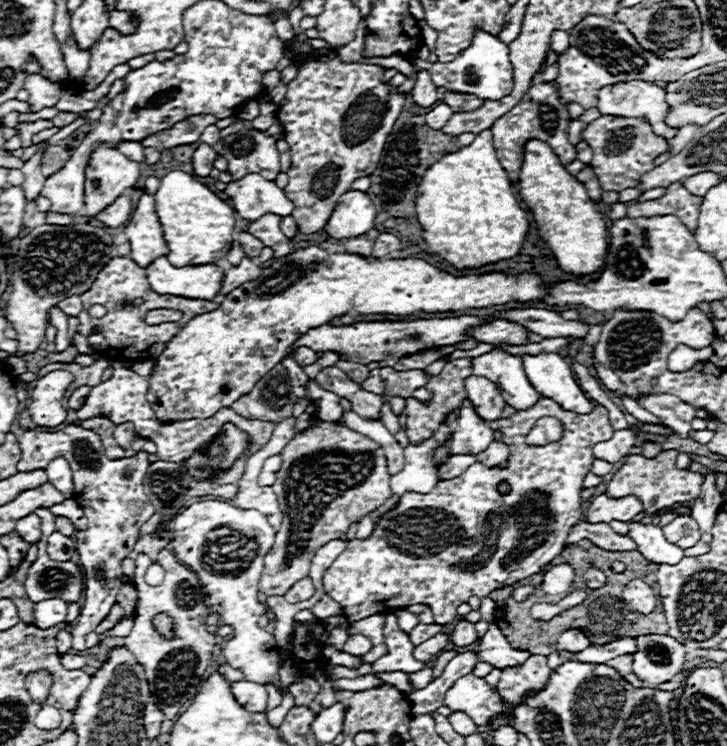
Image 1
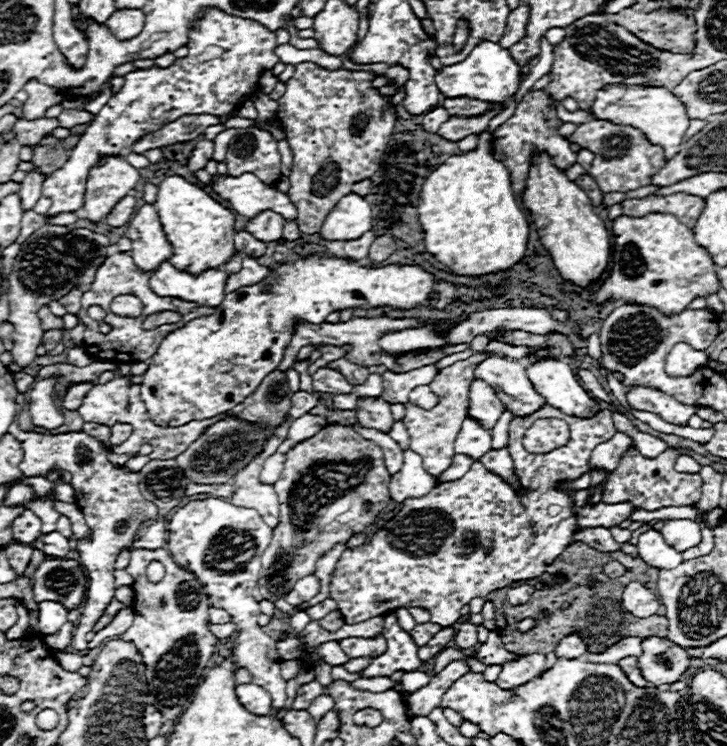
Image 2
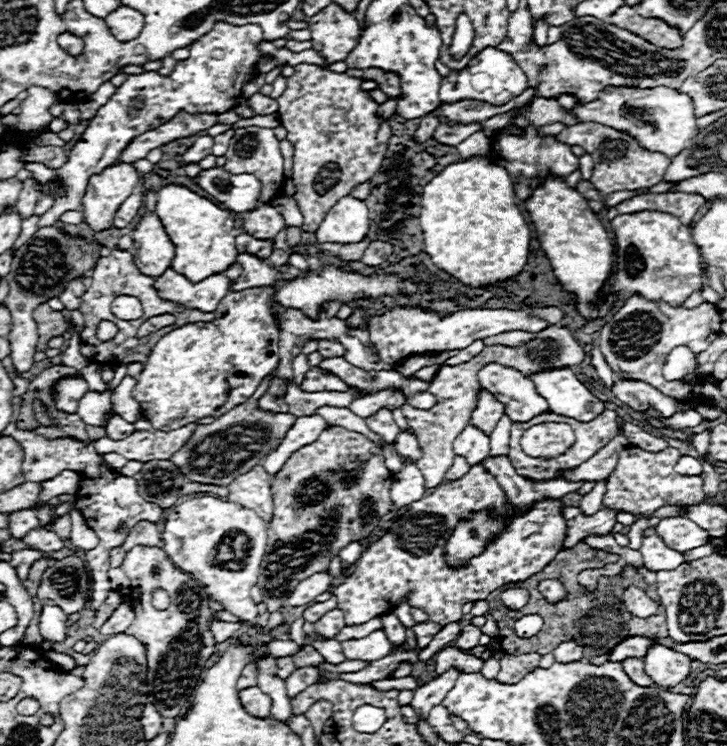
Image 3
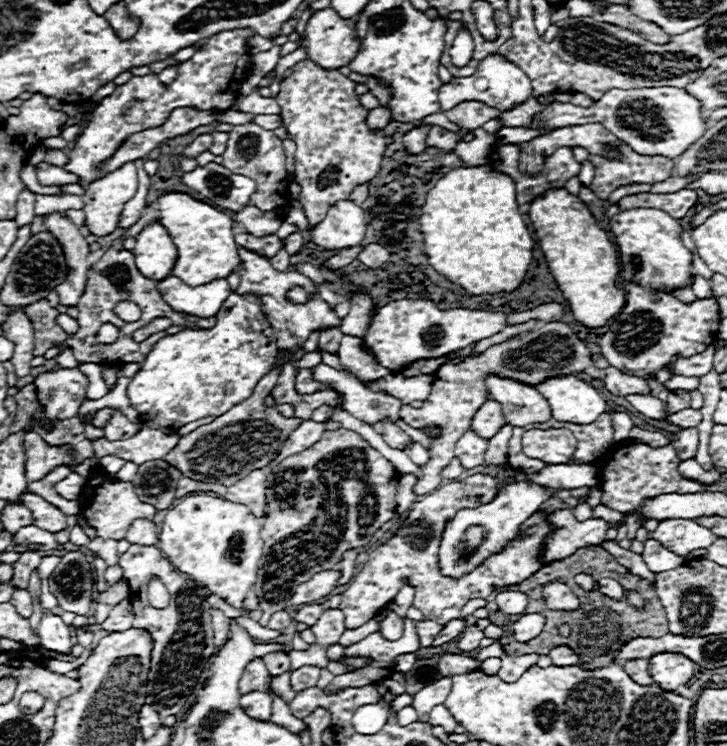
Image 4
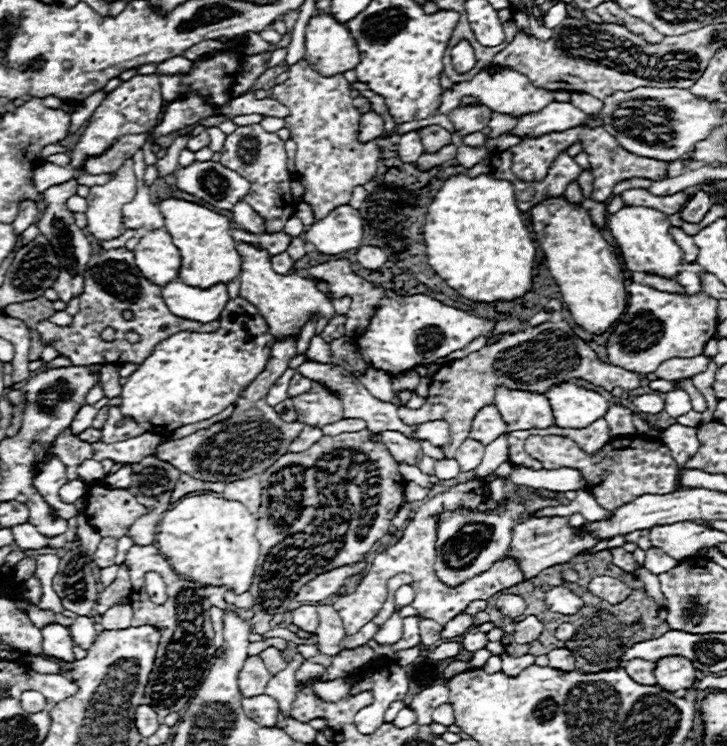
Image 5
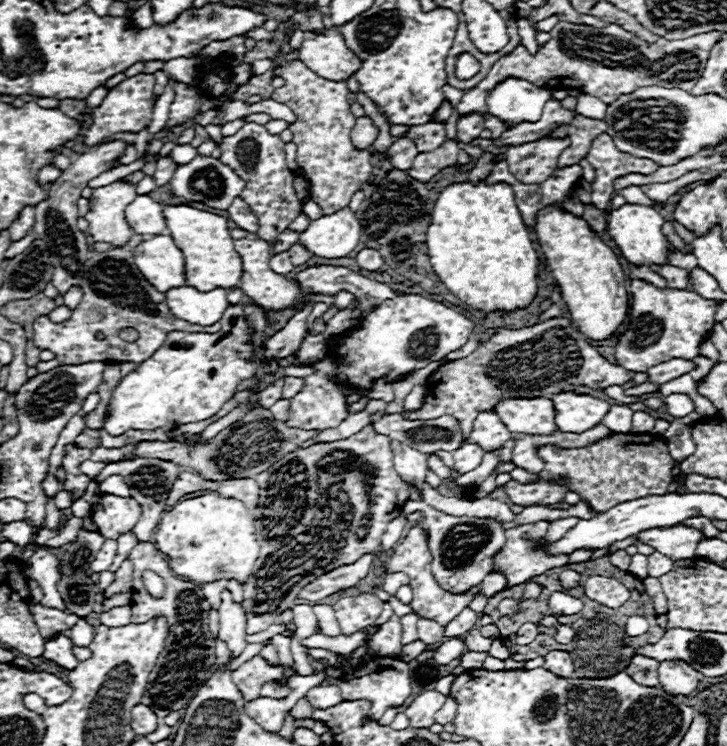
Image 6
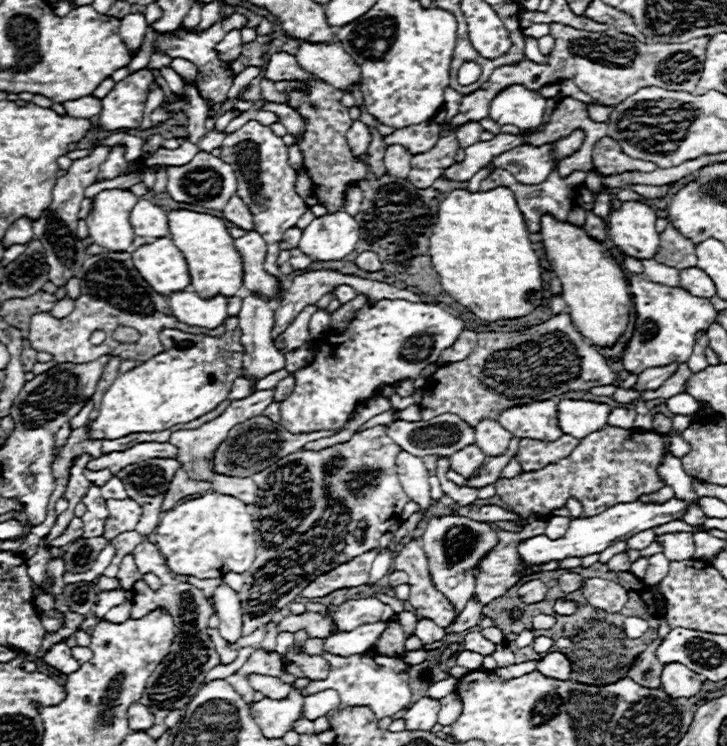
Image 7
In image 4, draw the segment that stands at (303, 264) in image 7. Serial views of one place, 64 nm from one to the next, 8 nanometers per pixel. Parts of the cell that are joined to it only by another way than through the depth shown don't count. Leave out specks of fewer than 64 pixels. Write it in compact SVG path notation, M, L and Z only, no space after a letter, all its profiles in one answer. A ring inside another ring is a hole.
M300 232L290 234L290 236L286 238L286 252L288 252L288 254L298 254L302 248L304 248L304 240L302 240Z

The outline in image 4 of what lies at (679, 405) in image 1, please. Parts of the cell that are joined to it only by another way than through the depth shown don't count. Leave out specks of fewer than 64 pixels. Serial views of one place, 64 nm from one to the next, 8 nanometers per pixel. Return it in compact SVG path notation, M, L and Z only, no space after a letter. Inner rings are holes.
M548 322L548 324L540 326L538 330L532 330L524 336L510 338L502 344L496 344L496 346L484 350L482 354L468 356L460 364L450 364L448 362L448 364L440 366L434 374L432 392L426 398L426 404L422 408L404 406L408 412L400 412L400 418L412 428L424 428L424 426L430 426L430 424L442 428L442 438L432 442L430 462L422 468L424 478L414 486L414 492L418 496L426 496L440 486L440 482L442 482L440 470L454 458L452 450L454 450L456 442L468 432L472 416L476 414L476 410L490 398L488 388L486 388L486 376L498 374L498 376L506 376L506 378L512 378L512 380L522 382L522 384L538 386L540 382L544 382L548 378L576 374L576 372L586 372L592 378L602 380L606 390L616 394L616 396L650 394L648 384L646 384L644 378L624 374L624 372L620 372L618 368L612 368L612 366L598 368L592 360L590 350L586 348L586 344L580 338L576 338L572 328L564 322Z

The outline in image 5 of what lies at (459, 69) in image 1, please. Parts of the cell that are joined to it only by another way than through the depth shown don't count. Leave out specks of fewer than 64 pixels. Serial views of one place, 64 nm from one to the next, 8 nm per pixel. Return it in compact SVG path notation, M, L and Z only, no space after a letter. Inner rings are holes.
M486 72L478 74L470 84L456 84L452 90L444 90L442 92L442 104L438 108L440 114L448 116L462 100L462 96L466 94L472 94L472 96L478 96L478 100L482 100L484 106L488 106L492 112L498 112L498 114L510 114L510 116L526 116L526 114L536 114L540 112L546 104L550 104L554 100L552 92L550 90L542 90L542 88L536 88L530 84L530 80L526 80L526 76L518 74L518 72L496 72L494 76Z

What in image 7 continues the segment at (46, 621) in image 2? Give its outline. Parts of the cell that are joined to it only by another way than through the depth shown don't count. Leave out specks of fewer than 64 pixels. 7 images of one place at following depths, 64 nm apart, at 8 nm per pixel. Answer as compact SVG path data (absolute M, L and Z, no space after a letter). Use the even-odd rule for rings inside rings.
M60 642L54 648L50 648L46 652L46 656L42 658L42 662L56 668L56 670L60 670L62 674L72 674L72 672L76 672L80 668L80 664L72 658L70 648L66 646L66 642Z

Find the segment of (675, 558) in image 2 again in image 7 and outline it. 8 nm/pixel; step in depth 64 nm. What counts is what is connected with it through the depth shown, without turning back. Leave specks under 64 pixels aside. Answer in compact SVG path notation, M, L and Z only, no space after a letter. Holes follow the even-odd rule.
M654 554L650 556L650 564L648 564L648 570L646 570L646 576L642 578L642 582L652 588L652 586L658 586L662 582L662 578L668 574L668 560L664 558L664 554Z

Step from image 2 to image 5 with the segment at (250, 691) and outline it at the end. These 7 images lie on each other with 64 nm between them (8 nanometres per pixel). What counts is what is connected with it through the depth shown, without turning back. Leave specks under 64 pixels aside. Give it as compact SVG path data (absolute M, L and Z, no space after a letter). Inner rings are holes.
M260 694L260 696L252 696L252 698L244 698L242 700L242 708L246 712L246 716L250 716L252 720L256 720L258 724L272 728L278 724L278 712L280 706L274 698Z

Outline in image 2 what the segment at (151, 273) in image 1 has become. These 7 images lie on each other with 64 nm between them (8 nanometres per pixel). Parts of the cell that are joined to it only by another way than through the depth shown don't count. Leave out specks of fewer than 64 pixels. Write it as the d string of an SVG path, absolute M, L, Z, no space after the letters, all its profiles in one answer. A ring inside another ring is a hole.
M164 262L150 274L150 286L162 298L172 296L200 306L218 306L224 298L226 278L228 274L222 270L206 270L194 278L188 272L176 270L170 262Z

